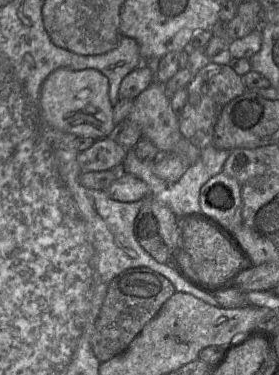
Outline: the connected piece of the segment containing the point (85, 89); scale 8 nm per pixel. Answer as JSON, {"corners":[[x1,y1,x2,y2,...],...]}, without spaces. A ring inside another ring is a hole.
{"corners":[[57,69,43,82,38,101,38,113,45,125,95,140,107,138,115,128,113,108,109,100,109,80,100,71]]}

